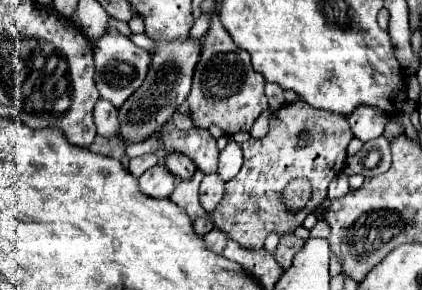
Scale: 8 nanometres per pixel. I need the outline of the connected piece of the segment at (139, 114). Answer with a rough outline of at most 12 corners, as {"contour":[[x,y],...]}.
{"contour":[[200,41],[156,43],[118,109],[120,139],[152,137],[186,101]]}

